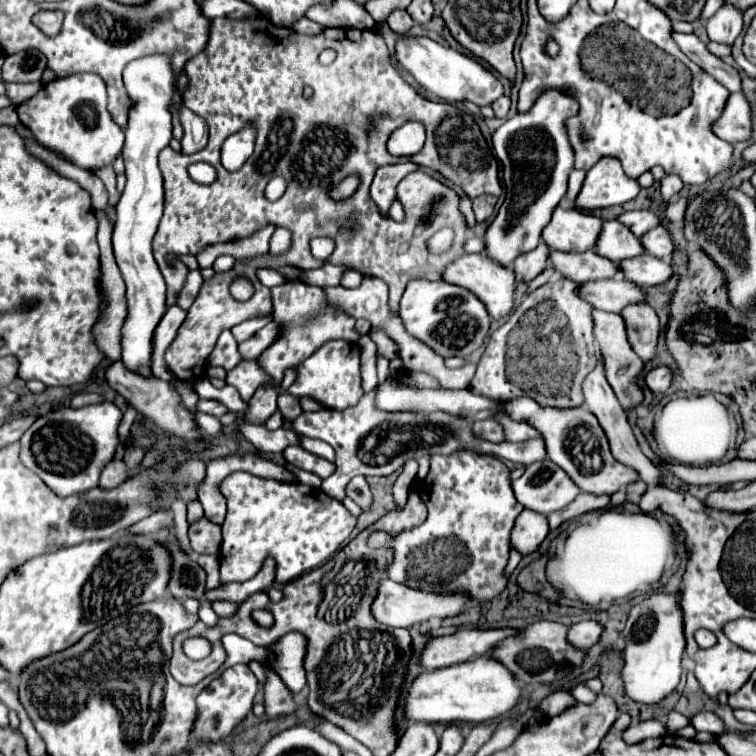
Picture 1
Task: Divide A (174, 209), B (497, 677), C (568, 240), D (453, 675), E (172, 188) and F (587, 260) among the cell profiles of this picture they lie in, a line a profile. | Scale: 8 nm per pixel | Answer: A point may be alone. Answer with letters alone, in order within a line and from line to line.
A E
B D
C
F

